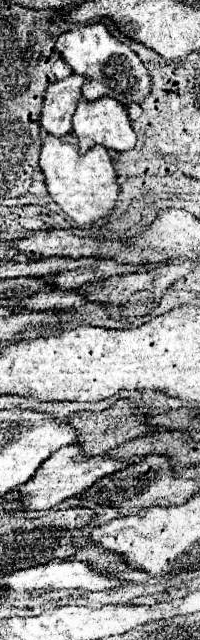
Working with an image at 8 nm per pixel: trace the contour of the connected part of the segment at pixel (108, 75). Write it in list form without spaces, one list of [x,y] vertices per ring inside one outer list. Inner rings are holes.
[[[94,22],[84,24],[74,30],[68,30],[58,36],[56,50],[62,54],[62,58],[70,64],[74,74],[80,74],[86,78],[86,86],[82,88],[82,94],[86,100],[96,100],[100,96],[112,96],[120,104],[128,106],[132,102],[142,102],[142,98],[150,90],[150,78],[148,70],[144,68],[142,60],[130,46],[118,42],[106,24]]]

